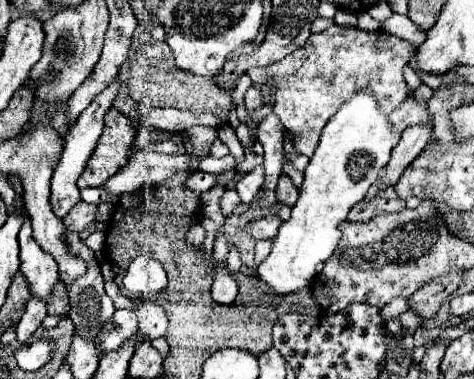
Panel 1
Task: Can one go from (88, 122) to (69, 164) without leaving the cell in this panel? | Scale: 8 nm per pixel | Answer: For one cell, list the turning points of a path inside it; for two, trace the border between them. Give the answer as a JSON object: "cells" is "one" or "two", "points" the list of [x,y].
{"cells":"one","points":[[81,143]]}

